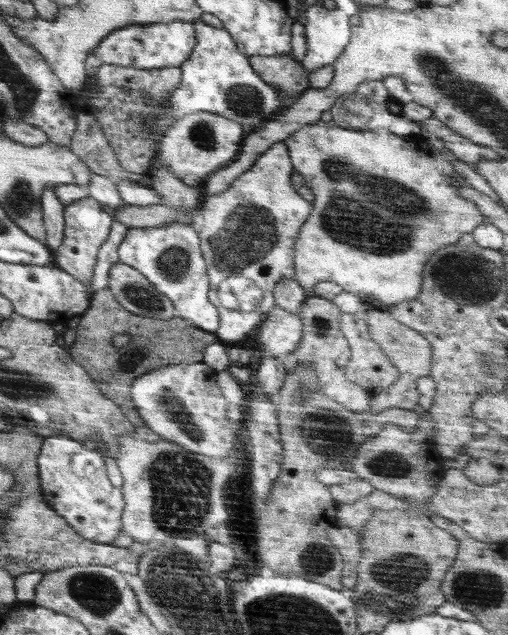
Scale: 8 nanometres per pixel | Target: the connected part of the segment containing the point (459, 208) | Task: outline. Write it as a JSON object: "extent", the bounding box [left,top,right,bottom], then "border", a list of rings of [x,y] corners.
{"extent":[280,119,488,310],"border":[[[319,119],[280,144],[288,148],[293,165],[314,195],[313,212],[302,225],[295,245],[295,278],[308,294],[317,283],[330,281],[357,294],[378,310],[410,302],[422,290],[422,271],[429,256],[441,247],[455,244],[463,234],[475,231],[478,225],[488,223],[476,205],[456,191],[463,182],[467,182],[451,165],[451,161],[459,159],[450,149],[444,147],[439,150],[420,134],[401,137],[387,129],[344,129],[333,120],[323,122]]]}

